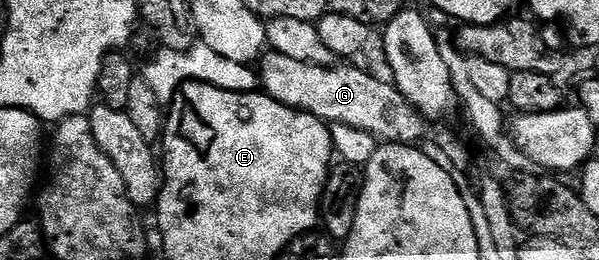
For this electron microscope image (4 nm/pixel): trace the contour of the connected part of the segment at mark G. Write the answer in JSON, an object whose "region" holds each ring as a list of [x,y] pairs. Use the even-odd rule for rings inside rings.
{"region":[[[269,50],[259,61],[259,84],[265,95],[275,102],[311,114],[330,125],[355,126],[355,130],[363,130],[381,142],[420,145],[426,139],[426,117],[411,102],[407,102],[407,98],[403,98],[396,84],[388,79],[380,80],[349,64],[352,63],[315,66],[311,62],[298,62],[296,58],[287,58],[287,54]]]}

